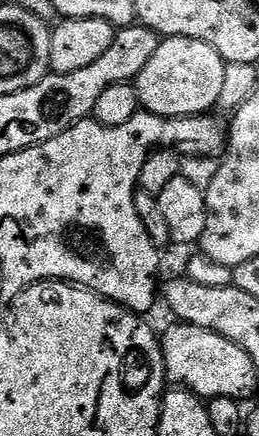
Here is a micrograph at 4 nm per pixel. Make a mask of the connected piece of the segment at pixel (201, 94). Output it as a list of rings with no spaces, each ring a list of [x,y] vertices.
[[[163,38],[153,60],[138,76],[139,105],[146,113],[162,118],[190,118],[192,114],[214,111],[225,84],[227,65],[213,47],[201,40]]]

